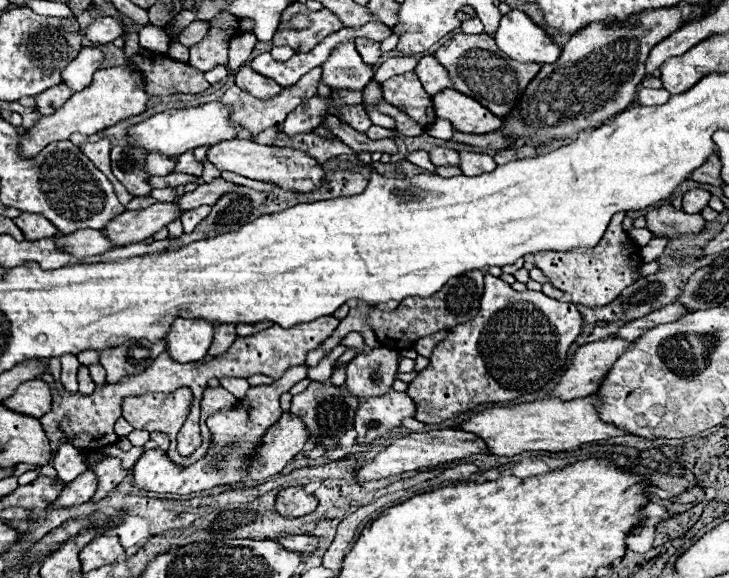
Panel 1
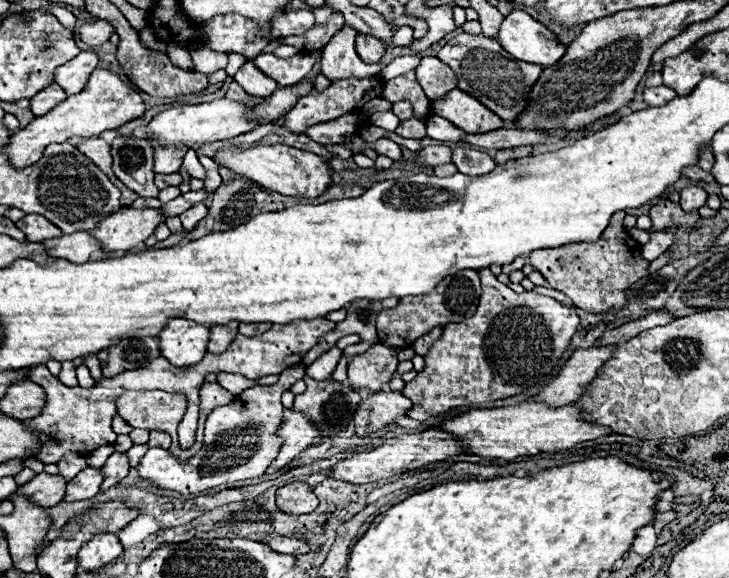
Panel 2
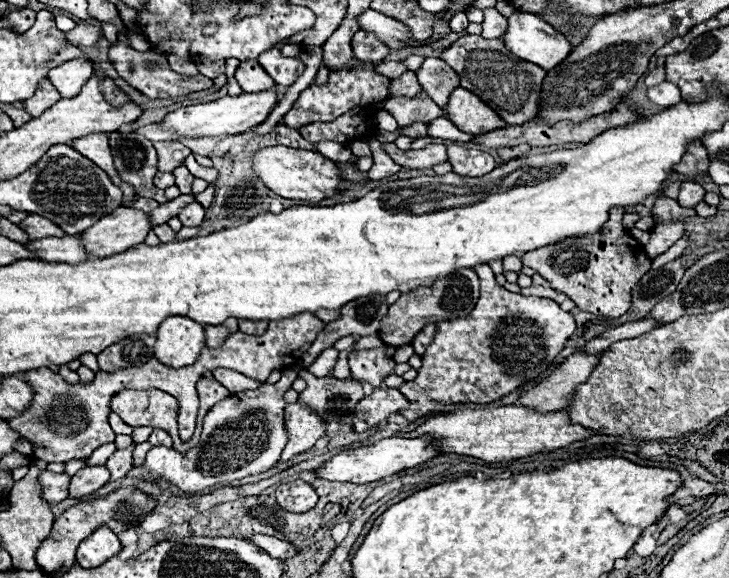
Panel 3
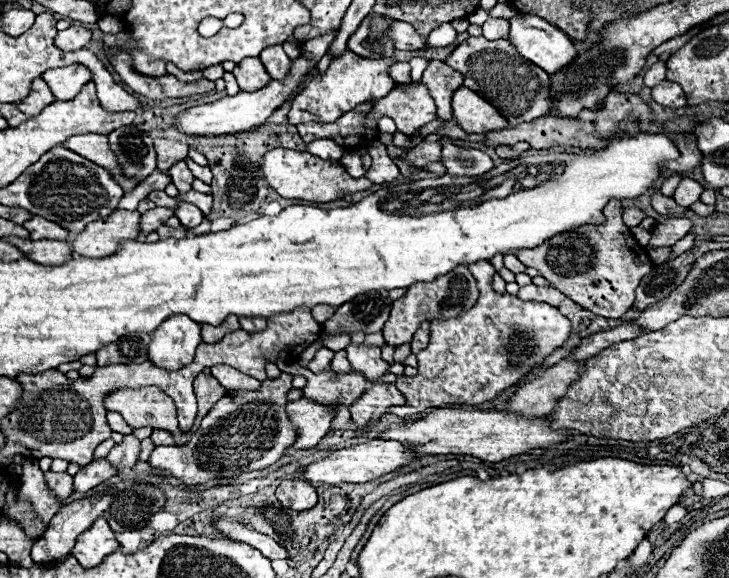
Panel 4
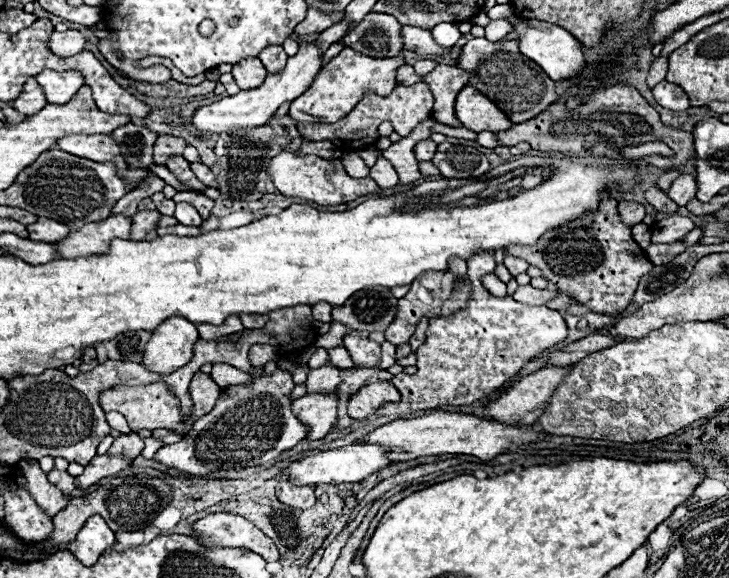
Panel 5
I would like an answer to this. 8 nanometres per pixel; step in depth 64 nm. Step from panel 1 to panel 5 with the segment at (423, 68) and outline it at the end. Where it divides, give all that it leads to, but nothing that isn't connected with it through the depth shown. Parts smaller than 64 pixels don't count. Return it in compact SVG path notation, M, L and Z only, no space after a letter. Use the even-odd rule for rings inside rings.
M438 64L424 80L432 94L434 94L434 110L432 110L432 118L440 124L452 126L452 128L460 128L460 120L454 114L454 102L458 92L468 86L470 82L470 72L462 72L462 68L456 66L444 66Z

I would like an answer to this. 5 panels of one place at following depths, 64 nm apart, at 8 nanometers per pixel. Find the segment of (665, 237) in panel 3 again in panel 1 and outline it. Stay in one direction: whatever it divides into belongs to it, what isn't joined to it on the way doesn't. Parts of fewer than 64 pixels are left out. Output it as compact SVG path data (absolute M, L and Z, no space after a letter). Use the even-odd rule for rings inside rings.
M654 236L654 238L640 250L642 260L644 260L644 262L652 262L652 260L656 260L656 258L666 250L666 244L668 244L668 238Z

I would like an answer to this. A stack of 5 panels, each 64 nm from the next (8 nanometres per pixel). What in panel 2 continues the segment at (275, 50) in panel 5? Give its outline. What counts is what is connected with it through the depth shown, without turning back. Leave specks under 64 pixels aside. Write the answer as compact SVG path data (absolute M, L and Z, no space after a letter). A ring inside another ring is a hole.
M316 50L308 56L292 56L292 58L278 58L272 52L270 54L260 54L254 58L254 64L270 78L274 78L280 86L294 86L300 82L314 66L316 58L322 56L322 50Z

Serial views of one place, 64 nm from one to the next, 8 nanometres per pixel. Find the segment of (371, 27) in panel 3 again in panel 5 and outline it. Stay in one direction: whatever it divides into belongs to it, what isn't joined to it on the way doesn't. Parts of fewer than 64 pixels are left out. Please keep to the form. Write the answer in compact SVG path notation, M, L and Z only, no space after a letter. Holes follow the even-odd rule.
M402 26L402 36L404 36L404 50L414 50L416 54L450 54L452 48L448 46L440 46L436 44L436 40L432 38L430 30L424 28L416 28L416 26Z

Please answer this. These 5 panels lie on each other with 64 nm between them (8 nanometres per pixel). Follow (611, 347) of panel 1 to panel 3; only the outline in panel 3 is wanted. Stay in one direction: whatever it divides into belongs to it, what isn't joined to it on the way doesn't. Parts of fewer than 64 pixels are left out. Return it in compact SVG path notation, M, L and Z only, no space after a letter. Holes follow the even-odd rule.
M576 352L568 356L548 378L538 382L534 388L520 394L518 404L526 408L538 408L538 412L556 412L566 406L574 388L588 380L590 372L598 364L600 356L586 356Z

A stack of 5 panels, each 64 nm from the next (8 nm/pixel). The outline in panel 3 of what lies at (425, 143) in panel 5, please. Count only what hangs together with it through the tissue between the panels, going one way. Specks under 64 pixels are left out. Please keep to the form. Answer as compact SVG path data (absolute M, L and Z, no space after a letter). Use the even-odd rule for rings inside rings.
M394 142L384 144L384 150L390 154L390 158L404 166L404 168L432 168L434 164L446 162L446 146L444 144L428 144L422 150L398 150Z

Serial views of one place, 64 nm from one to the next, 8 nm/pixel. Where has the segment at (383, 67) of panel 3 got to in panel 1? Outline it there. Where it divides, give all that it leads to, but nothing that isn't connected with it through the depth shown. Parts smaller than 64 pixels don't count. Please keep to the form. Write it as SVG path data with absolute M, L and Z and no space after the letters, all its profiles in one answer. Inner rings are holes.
M352 40L340 44L340 48L336 48L336 52L332 52L320 68L322 82L330 88L362 90L374 78L374 66L362 62Z

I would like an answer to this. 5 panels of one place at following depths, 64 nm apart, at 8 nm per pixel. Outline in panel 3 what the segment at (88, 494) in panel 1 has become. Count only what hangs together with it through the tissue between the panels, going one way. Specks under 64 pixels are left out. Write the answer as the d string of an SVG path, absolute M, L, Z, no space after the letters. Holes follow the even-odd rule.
M104 464L102 466L86 466L72 476L70 496L72 498L88 496L88 494L96 492L98 488L102 488L108 480L110 480L110 470Z

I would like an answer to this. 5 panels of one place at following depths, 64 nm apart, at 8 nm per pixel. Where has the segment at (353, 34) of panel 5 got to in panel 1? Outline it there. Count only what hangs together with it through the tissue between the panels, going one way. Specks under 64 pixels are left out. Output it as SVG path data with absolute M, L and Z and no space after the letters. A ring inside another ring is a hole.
M362 38L362 40L356 42L356 48L358 48L358 52L360 52L360 56L362 56L362 60L364 60L366 64L376 64L378 58L382 56L380 44L374 42L374 40L366 40L366 38Z

